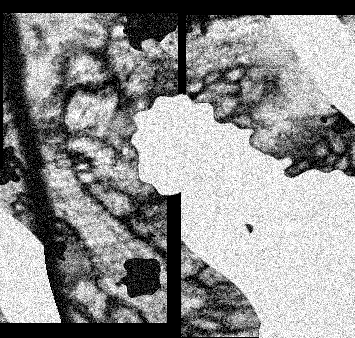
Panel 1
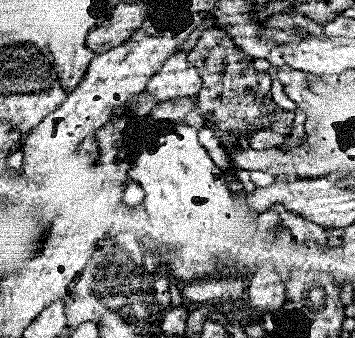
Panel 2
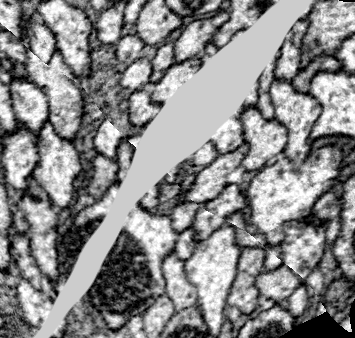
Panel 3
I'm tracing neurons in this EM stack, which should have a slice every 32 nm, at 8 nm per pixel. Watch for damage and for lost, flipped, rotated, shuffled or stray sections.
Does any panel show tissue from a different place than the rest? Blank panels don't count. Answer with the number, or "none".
3

